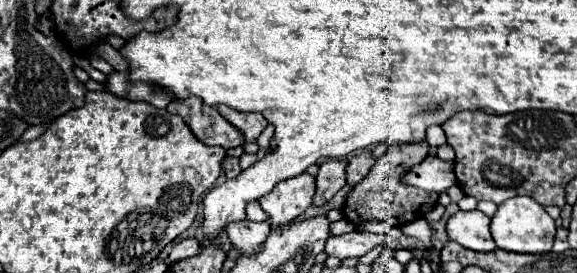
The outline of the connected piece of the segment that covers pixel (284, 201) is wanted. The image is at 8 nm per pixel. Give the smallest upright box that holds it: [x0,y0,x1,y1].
[259,173,315,227]

